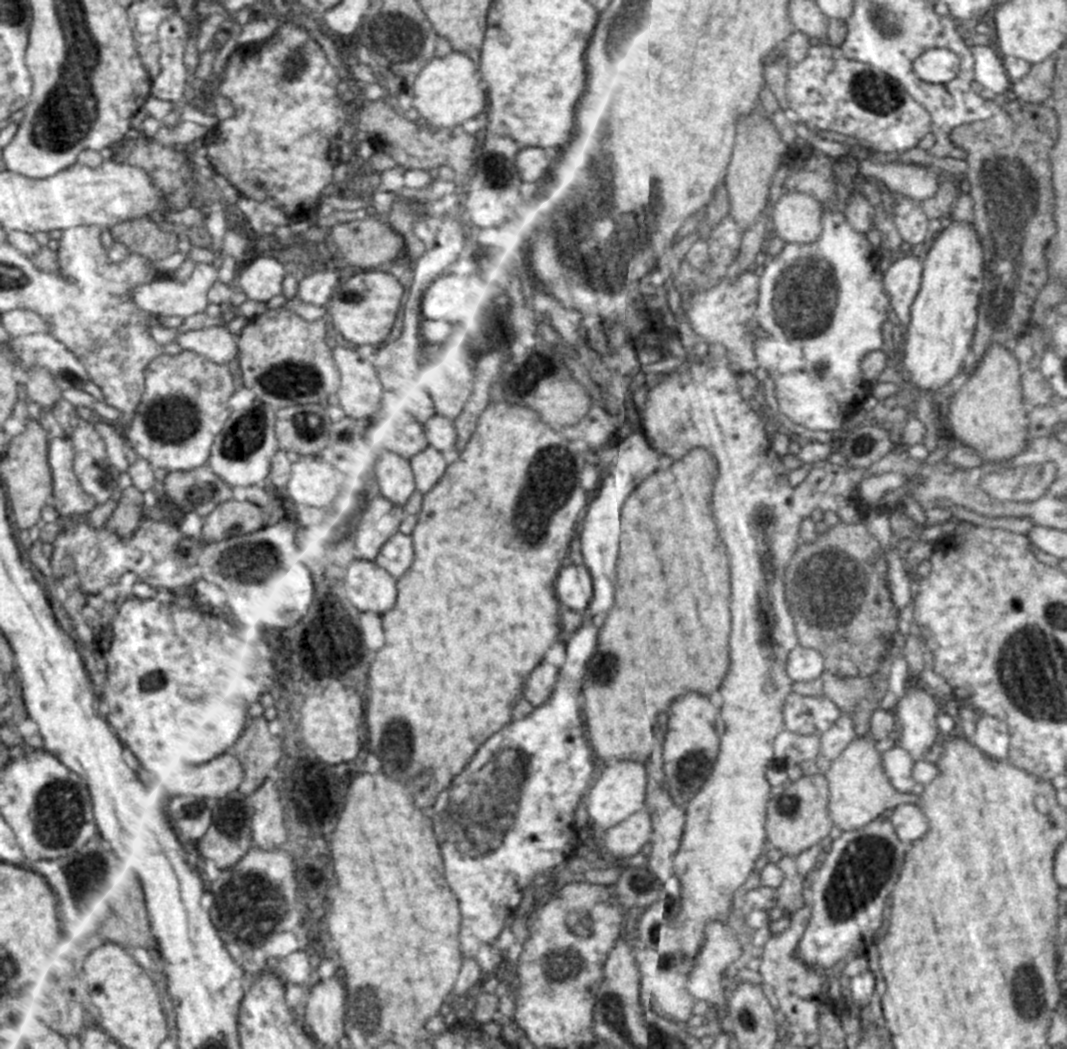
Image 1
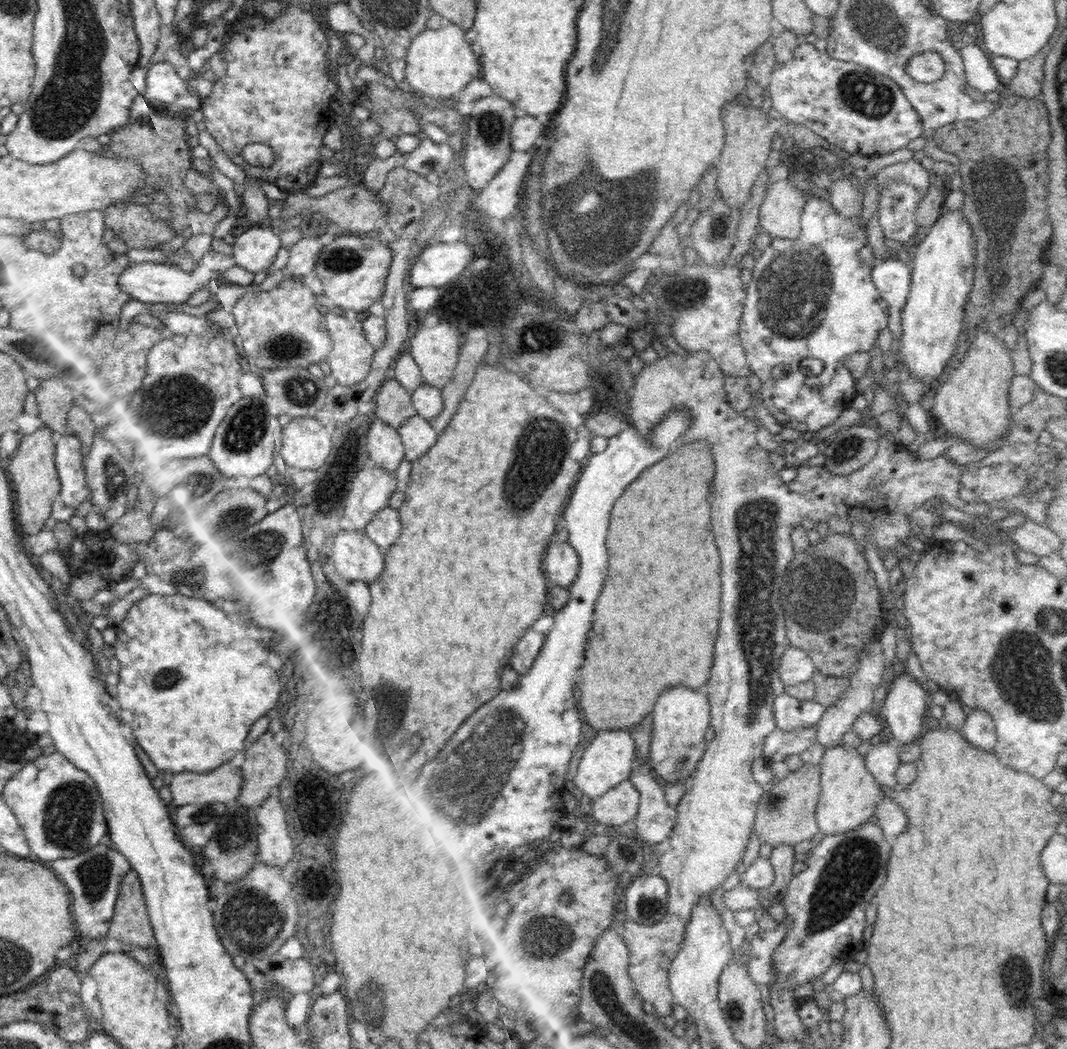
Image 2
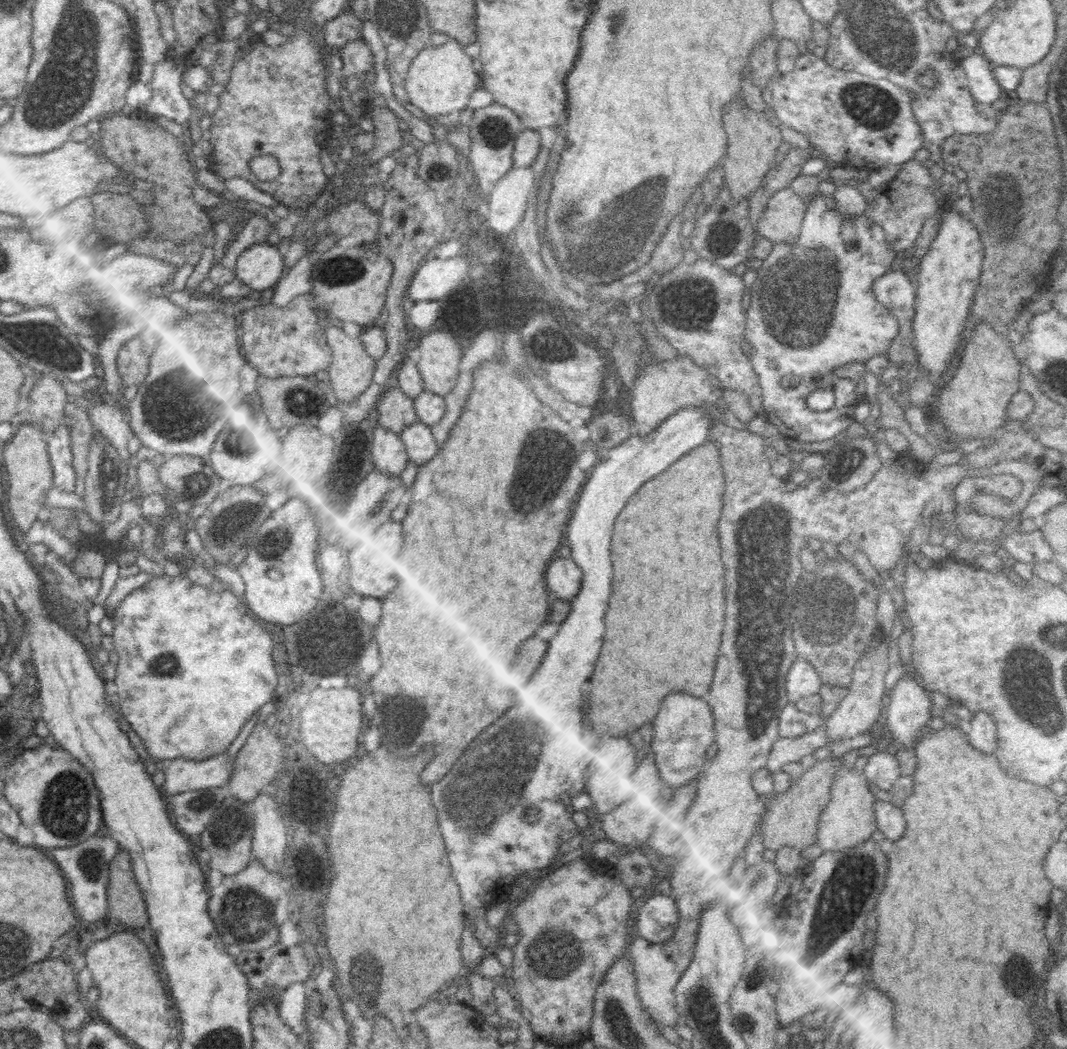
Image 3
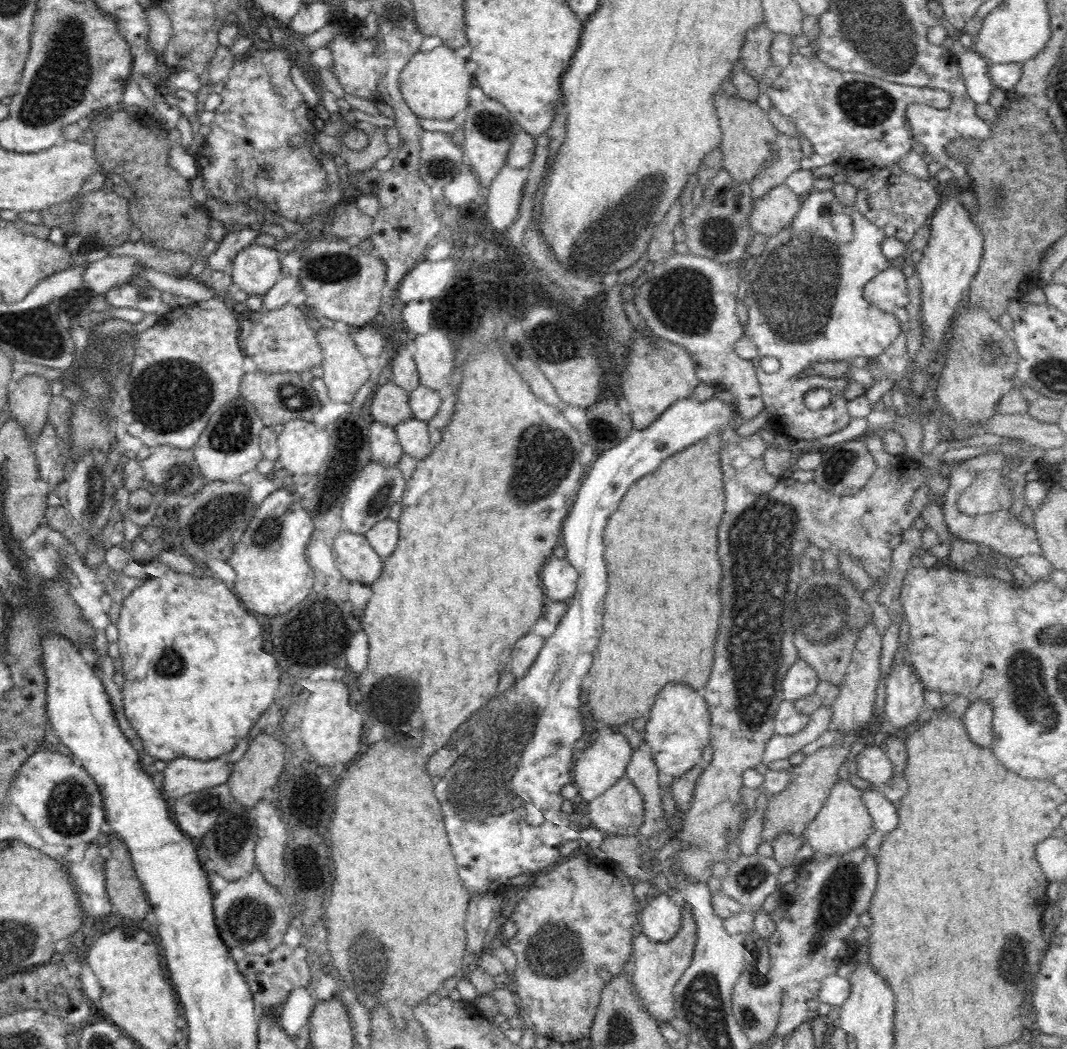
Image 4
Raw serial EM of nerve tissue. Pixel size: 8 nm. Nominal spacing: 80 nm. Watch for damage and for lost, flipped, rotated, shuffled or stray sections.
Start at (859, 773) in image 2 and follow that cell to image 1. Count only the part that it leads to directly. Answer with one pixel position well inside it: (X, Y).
(859, 792)

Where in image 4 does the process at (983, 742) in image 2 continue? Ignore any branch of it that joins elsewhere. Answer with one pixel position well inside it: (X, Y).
(978, 720)

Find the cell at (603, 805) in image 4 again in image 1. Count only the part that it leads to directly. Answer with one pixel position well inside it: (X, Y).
(629, 838)

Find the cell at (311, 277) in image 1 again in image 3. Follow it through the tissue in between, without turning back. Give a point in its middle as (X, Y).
(298, 283)

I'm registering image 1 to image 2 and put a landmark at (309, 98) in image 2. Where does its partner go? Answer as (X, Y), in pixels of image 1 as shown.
(314, 132)

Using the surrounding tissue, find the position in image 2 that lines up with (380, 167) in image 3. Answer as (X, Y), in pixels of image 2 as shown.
(376, 155)

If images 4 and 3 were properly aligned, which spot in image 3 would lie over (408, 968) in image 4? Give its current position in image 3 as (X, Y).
(404, 967)

